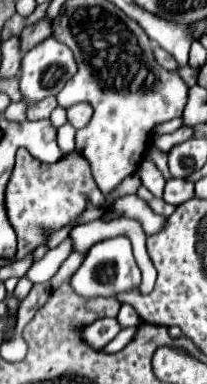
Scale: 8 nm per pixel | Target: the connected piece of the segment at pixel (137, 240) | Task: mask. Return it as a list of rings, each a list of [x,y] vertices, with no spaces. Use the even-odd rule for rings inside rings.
[[[114,218],[114,220],[94,220],[88,224],[80,224],[74,226],[74,230],[70,232],[70,242],[72,242],[72,250],[74,252],[86,252],[90,250],[94,244],[102,242],[104,238],[112,238],[112,236],[126,236],[130,238],[132,246],[134,246],[134,258],[136,264],[142,268],[142,284],[140,284],[140,294],[150,294],[150,290],[154,288],[156,282],[156,268],[146,252],[146,234],[140,230],[142,226],[138,226],[138,222],[134,220],[124,220],[124,218]]]

